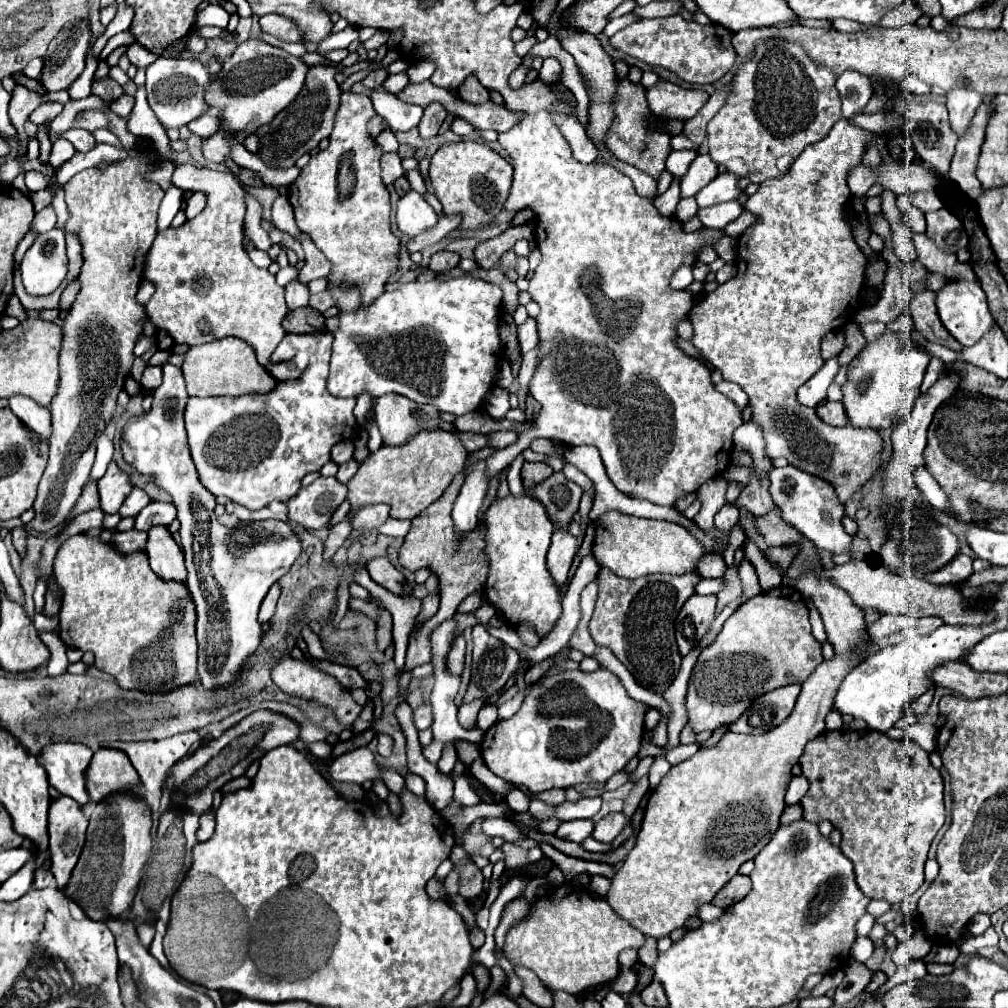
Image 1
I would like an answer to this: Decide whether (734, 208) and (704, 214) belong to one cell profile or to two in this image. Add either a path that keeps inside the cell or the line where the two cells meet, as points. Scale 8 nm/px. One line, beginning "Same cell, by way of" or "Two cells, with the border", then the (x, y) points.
Same cell, by way of (717, 220)

